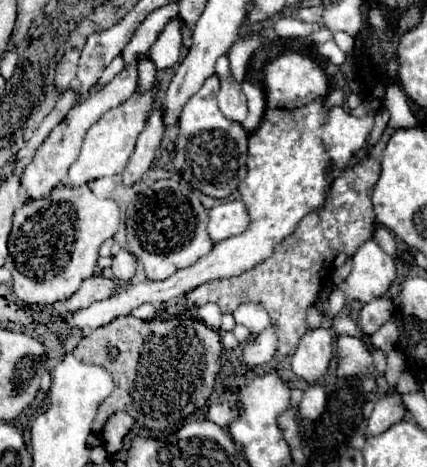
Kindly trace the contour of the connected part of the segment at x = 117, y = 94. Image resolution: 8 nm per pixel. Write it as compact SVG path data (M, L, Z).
M126 64L124 70L120 74L116 74L104 88L92 92L90 96L82 98L68 114L66 118L54 126L54 130L48 134L48 138L44 140L44 144L38 148L36 156L32 158L32 162L26 166L24 176L22 176L22 186L26 188L26 198L46 198L50 194L52 188L56 188L68 174L70 164L76 162L78 154L80 154L80 146L84 140L84 134L88 132L88 128L100 120L100 116L110 110L116 108L118 104L126 102L138 88L138 66L134 64Z

